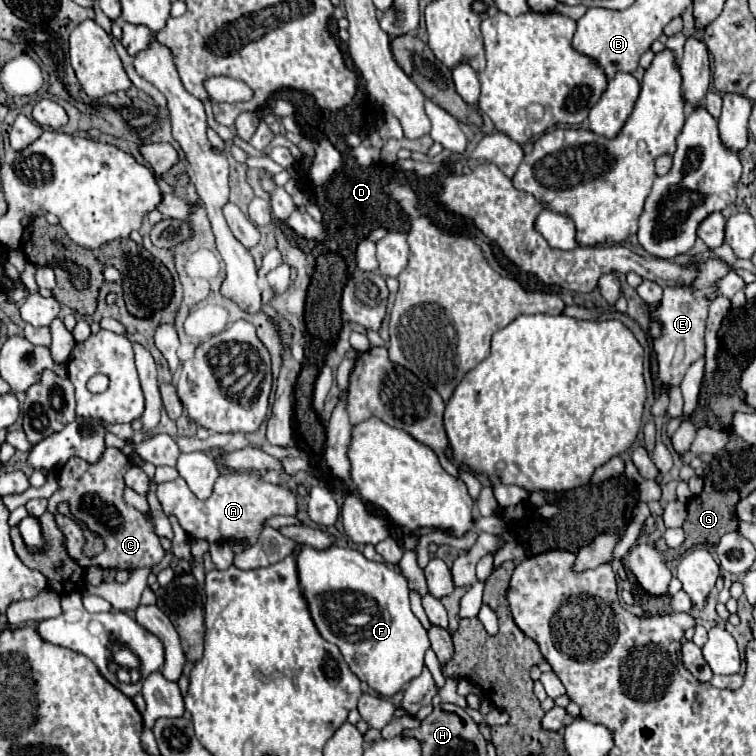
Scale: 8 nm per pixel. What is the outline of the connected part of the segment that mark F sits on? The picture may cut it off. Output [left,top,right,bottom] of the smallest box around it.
[296,544,430,696]

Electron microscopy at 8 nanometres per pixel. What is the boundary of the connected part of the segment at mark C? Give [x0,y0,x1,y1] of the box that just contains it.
[48,448,164,568]

